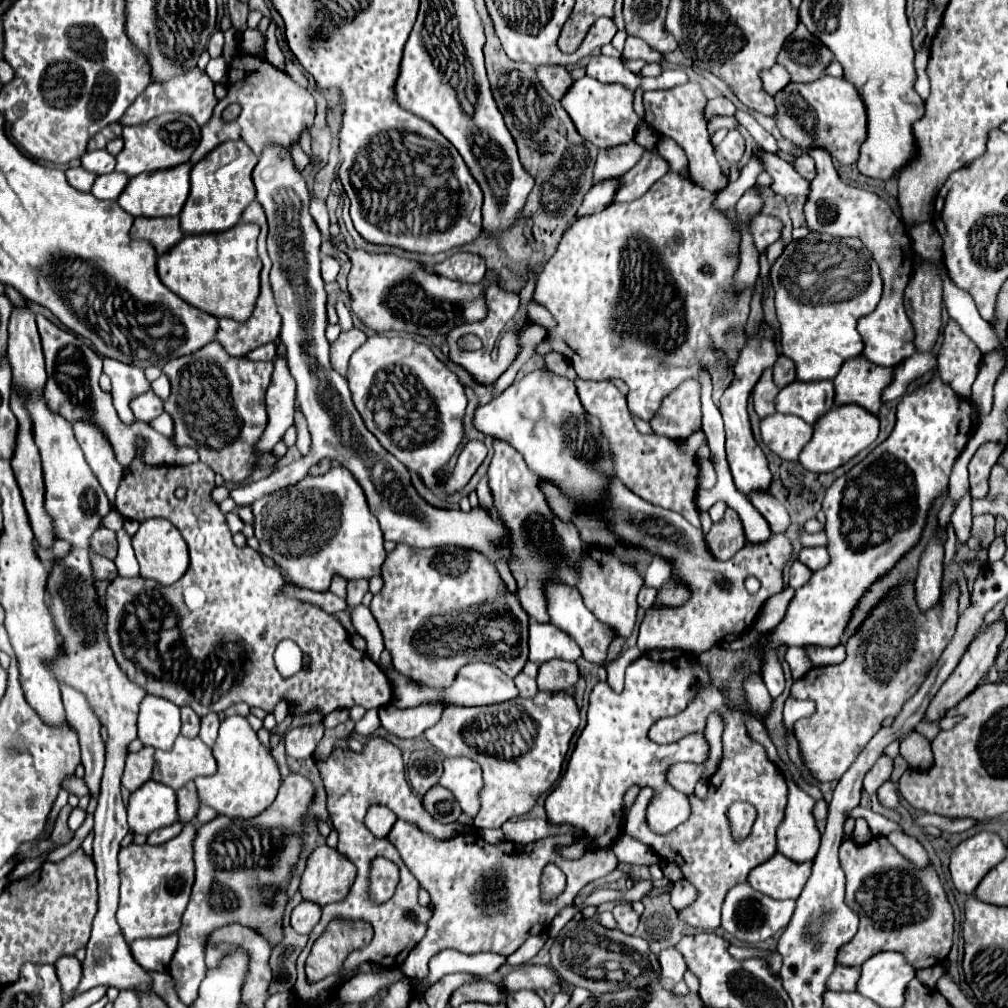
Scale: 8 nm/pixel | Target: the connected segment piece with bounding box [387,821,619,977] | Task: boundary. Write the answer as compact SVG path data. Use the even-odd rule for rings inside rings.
M399 821L393 825L393 829L389 831L387 839L391 841L391 845L399 851L403 863L407 865L407 869L417 877L417 881L421 883L421 887L425 887L431 895L431 905L433 905L433 917L427 923L427 935L413 947L413 953L409 953L409 957L405 959L405 963L399 967L407 977L425 977L423 973L423 965L427 965L429 957L433 957L433 953L441 951L441 949L457 949L461 953L479 953L479 951L491 951L491 953L499 953L499 955L511 955L513 951L517 951L527 937L531 937L533 929L545 929L549 927L549 923L553 921L553 917L573 905L573 899L579 895L579 891L595 881L605 877L607 873L611 873L618 865L618 859L611 848L597 848L586 851L583 857L569 861L563 859L559 855L555 855L555 845L571 845L575 843L571 835L557 835L557 837L545 837L539 839L533 851L517 851L513 849L511 853L505 853L501 845L491 845L485 839L479 837L477 831L469 831L469 833L459 833L457 837L439 841L433 839L425 833L421 833L415 825ZM547 863L555 863L565 875L567 875L567 889L565 893L555 899L553 903L545 905L541 903L539 897L539 879L541 879L541 869Z

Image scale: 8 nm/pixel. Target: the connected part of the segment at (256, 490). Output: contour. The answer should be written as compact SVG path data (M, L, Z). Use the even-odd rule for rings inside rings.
M265 149L253 171L253 183L257 187L257 201L263 205L269 223L267 251L273 261L269 279L275 305L283 321L279 339L287 347L289 371L297 383L297 407L307 419L311 449L303 459L273 471L269 477L231 489L229 497L237 505L251 505L265 493L295 485L307 475L311 465L321 459L329 459L337 461L341 467L351 471L353 477L357 477L357 483L367 497L367 505L379 519L387 541L407 543L409 547L419 549L455 545L477 551L491 563L497 561L497 555L507 563L509 549L501 539L505 539L509 531L505 529L501 517L481 505L465 513L461 509L437 509L423 501L411 485L407 467L385 451L375 435L367 431L351 401L347 381L331 367L329 341L325 339L327 295L321 279L321 233L309 215L309 191L301 173L293 165L291 153L285 153L285 149ZM285 189L291 189L297 197L275 197L275 193Z

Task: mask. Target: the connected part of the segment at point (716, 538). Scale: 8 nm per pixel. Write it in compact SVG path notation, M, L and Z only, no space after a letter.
M727 509L725 517L711 527L711 531L705 535L705 541L709 541L709 549L713 549L715 557L721 557L721 561L733 557L743 545L743 525L735 509Z

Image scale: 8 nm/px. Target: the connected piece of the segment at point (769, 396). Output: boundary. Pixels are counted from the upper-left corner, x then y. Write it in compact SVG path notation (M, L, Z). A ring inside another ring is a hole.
M765 369L753 389L753 405L755 405L755 411L759 417L767 417L767 415L775 413L773 397L777 393L779 393L779 389L775 387L775 383L771 379L771 369Z

